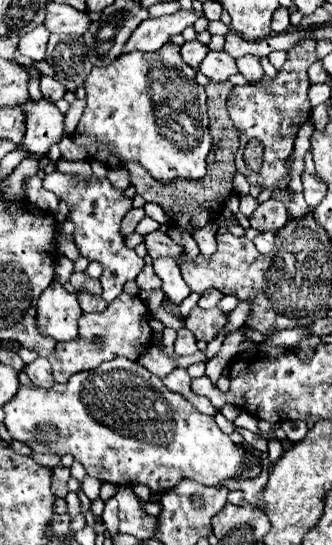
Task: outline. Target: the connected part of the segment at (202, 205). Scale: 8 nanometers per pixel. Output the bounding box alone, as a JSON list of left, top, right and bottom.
[130,82,238,234]

